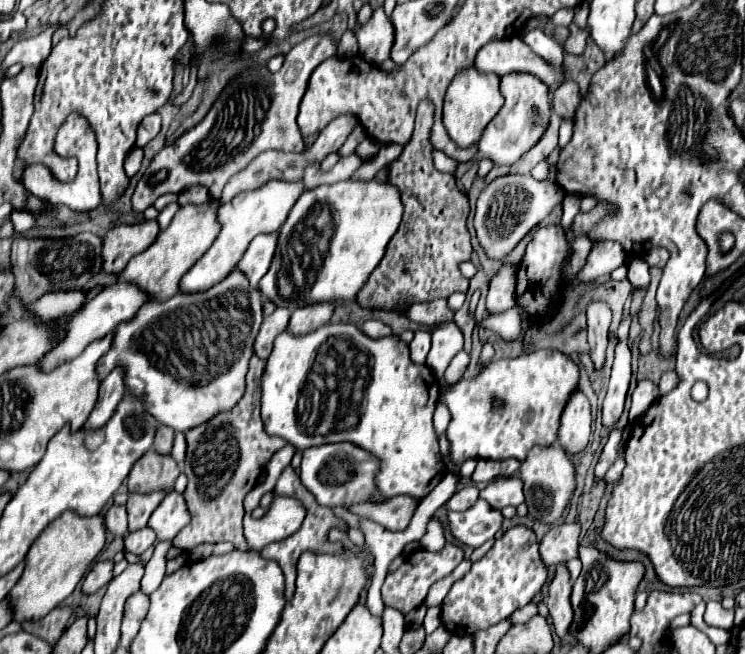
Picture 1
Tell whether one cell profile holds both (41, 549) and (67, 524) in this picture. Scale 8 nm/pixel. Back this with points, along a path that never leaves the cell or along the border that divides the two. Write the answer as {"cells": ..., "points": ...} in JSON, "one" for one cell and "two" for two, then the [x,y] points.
{"cells":"one","points":[[56,542]]}

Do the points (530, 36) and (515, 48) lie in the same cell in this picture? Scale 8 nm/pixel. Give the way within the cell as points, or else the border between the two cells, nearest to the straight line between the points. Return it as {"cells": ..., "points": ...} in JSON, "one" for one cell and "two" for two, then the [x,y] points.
{"cells":"two","points":[[521,37],[522,40],[538,55],[538,58],[543,58],[546,62],[548,62],[549,65],[559,66],[563,62]]}

